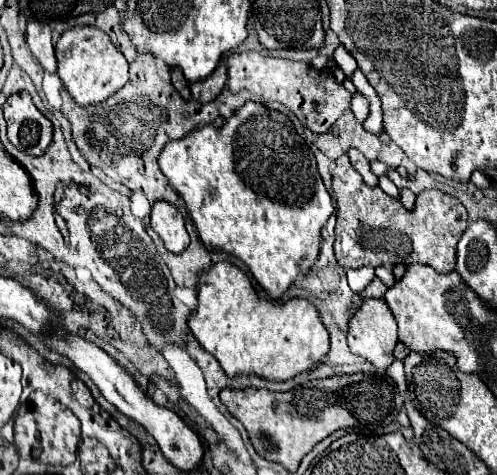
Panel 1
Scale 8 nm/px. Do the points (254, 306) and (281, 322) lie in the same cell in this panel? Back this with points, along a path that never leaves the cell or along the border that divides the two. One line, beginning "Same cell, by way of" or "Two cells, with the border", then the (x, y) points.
Same cell, by way of (267, 317)

